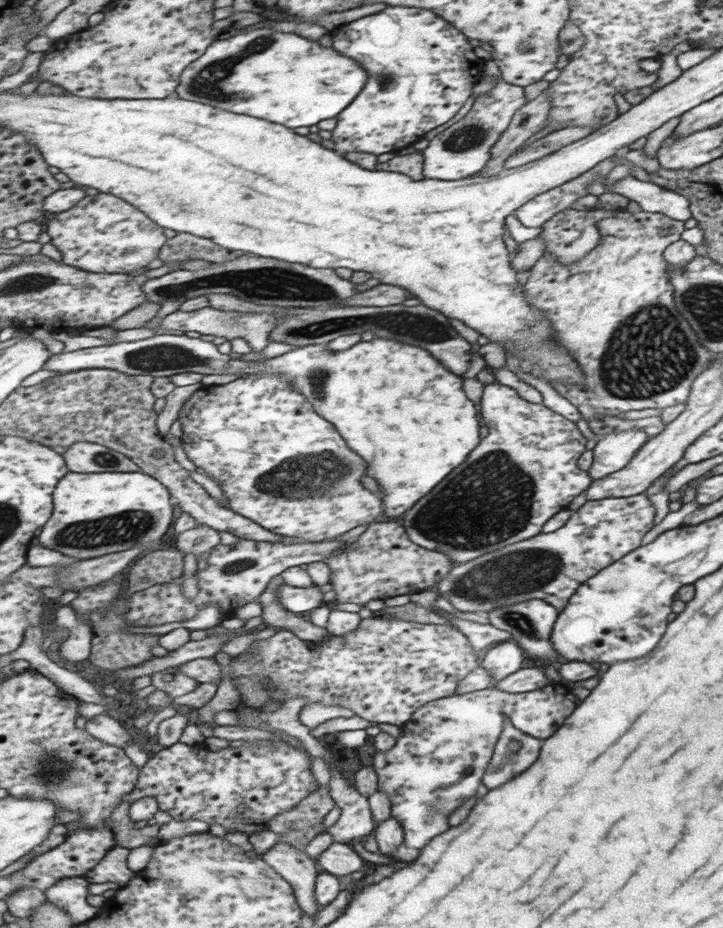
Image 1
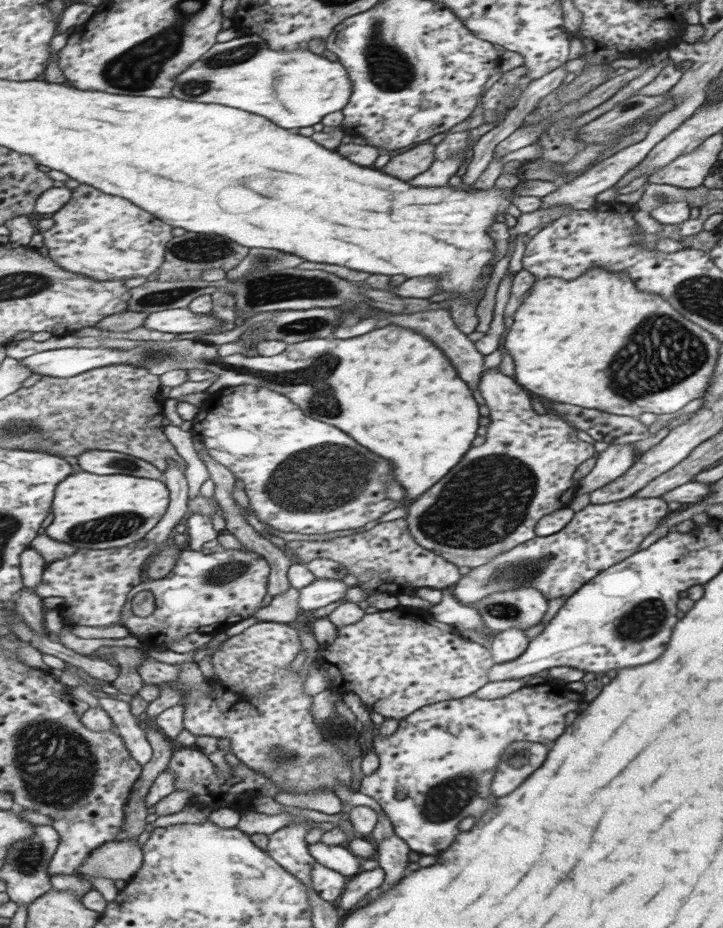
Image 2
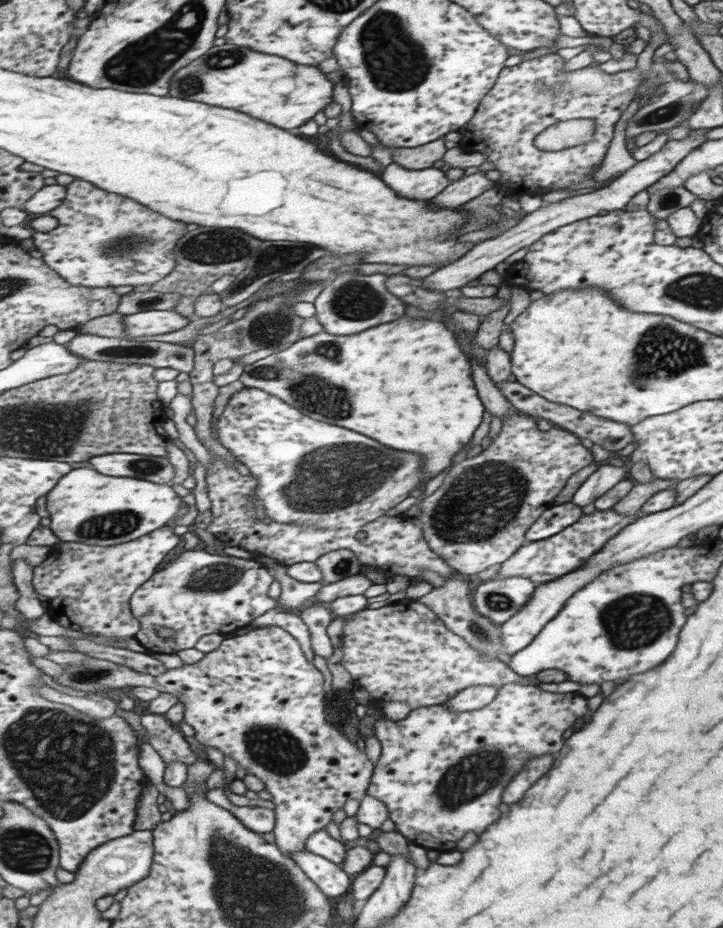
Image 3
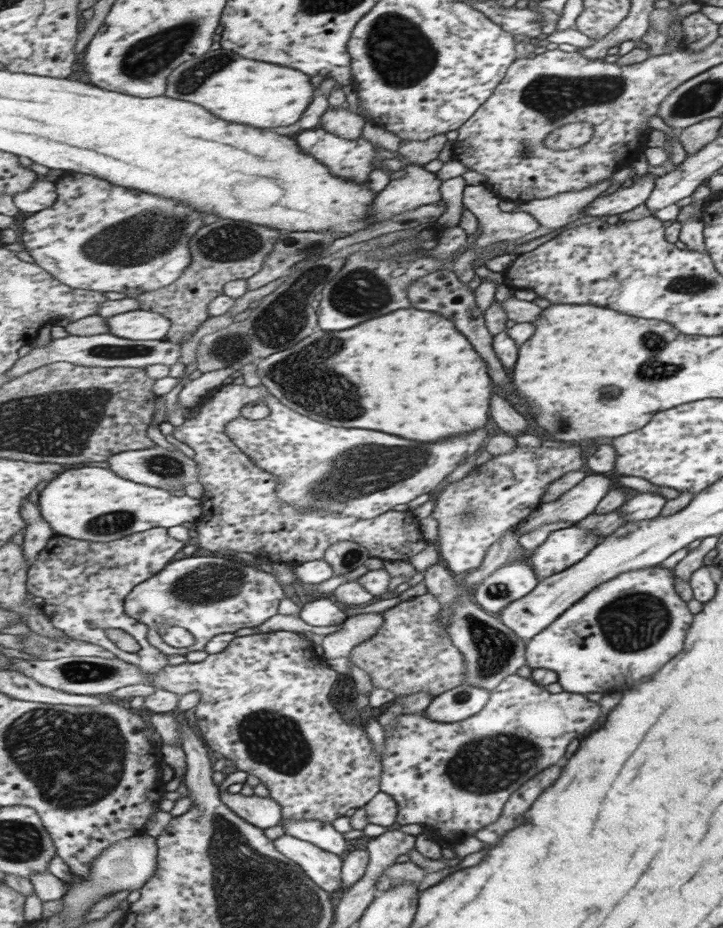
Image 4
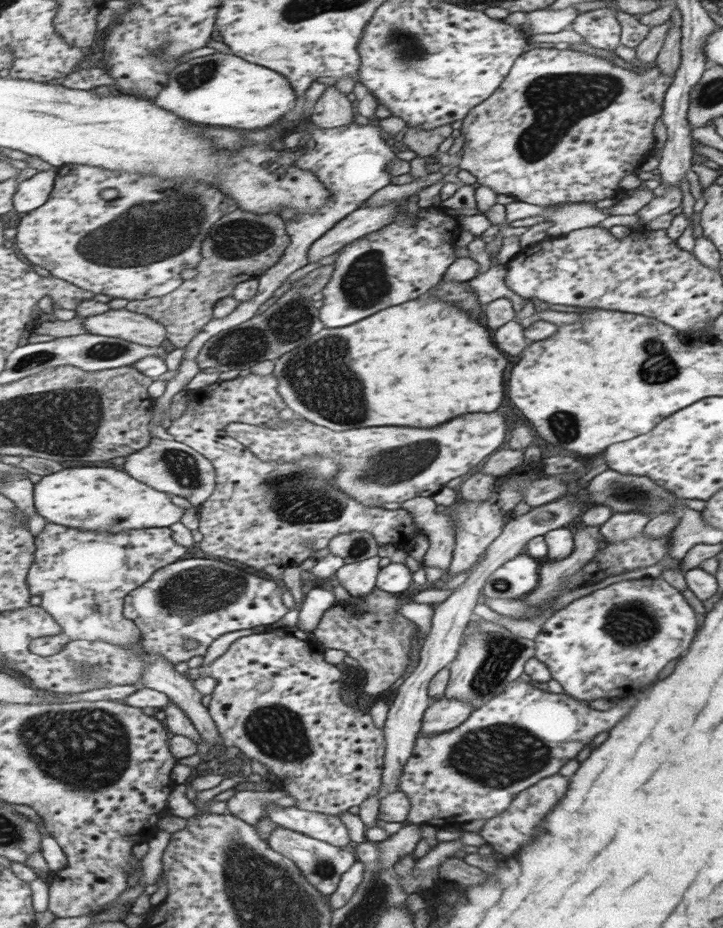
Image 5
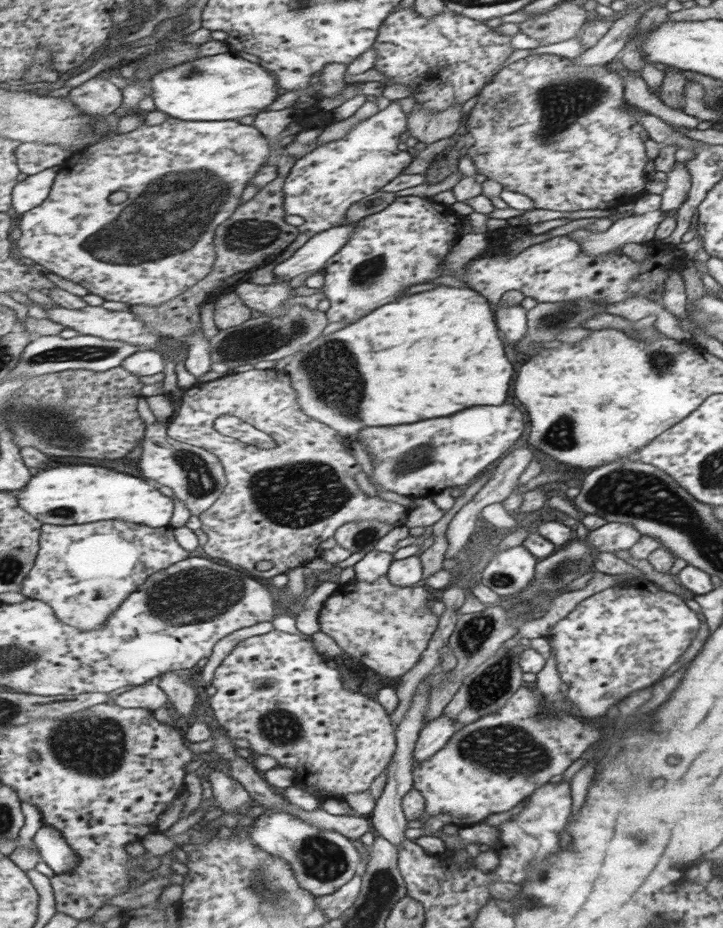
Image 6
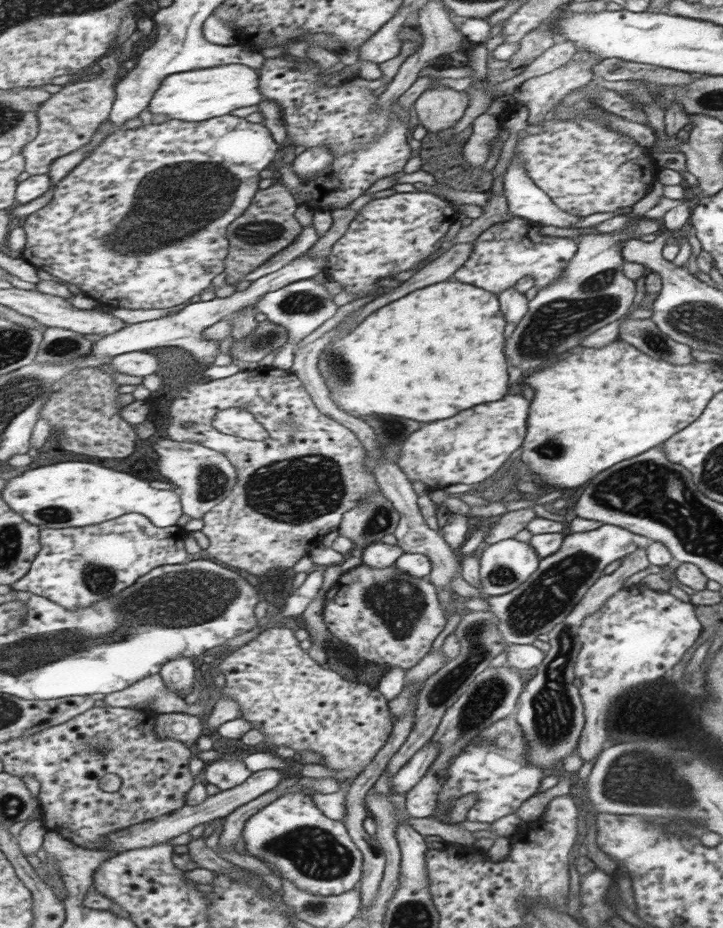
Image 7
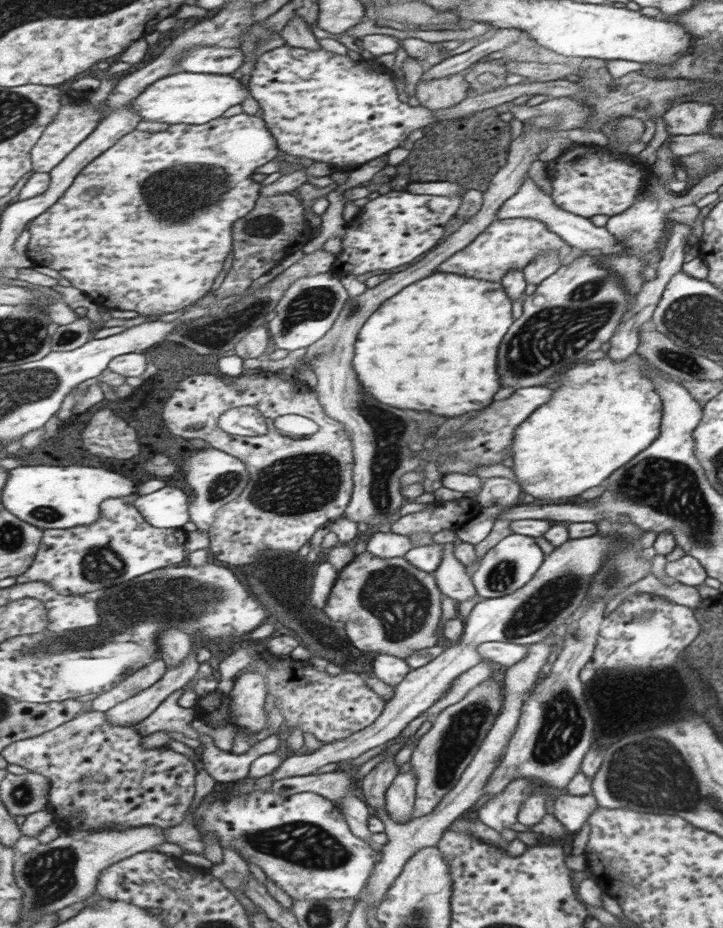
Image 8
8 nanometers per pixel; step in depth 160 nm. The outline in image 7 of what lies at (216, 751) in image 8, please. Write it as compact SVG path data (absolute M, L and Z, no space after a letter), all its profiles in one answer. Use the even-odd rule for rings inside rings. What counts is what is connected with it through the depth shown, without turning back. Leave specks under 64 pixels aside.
M243 754L231 755L206 763L204 776L207 782L215 785L219 790L226 791L243 784L251 775L247 764L243 763Z

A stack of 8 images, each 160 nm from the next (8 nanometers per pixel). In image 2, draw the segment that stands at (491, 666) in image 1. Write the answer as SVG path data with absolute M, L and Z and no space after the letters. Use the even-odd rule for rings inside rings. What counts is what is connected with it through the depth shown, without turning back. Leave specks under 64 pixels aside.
M520 628L499 631L493 638L490 651L494 664L515 661L528 647L528 639Z

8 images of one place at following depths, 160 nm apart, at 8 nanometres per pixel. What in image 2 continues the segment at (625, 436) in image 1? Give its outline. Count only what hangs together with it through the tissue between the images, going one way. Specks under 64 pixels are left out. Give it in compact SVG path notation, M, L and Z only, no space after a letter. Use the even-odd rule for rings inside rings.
M608 444L599 452L591 472L580 478L576 495L589 494L615 480L634 464L637 453L630 444Z

